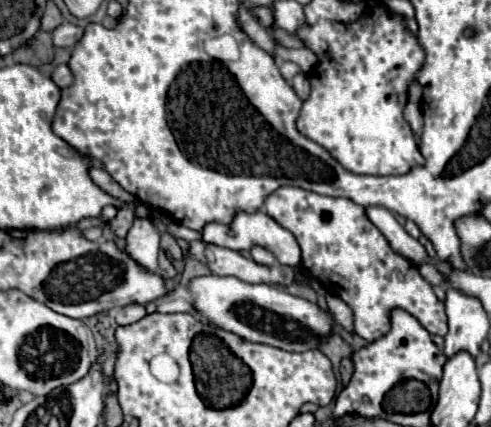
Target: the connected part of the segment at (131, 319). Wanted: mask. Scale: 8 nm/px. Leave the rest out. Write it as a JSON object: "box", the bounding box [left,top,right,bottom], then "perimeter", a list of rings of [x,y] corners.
{"box":[114,305,146,327],"perimeter":[[[128,305],[128,307],[118,309],[114,315],[116,315],[116,317],[114,317],[116,323],[124,327],[124,325],[132,325],[132,323],[140,321],[140,319],[146,315],[146,311],[144,311],[142,305]]]}

